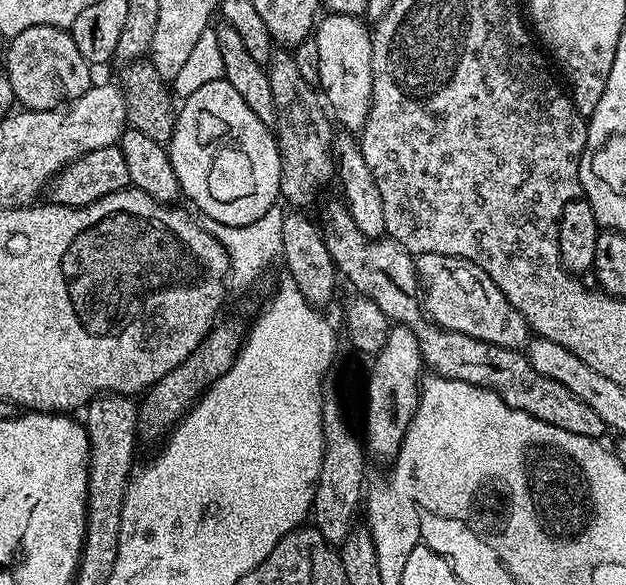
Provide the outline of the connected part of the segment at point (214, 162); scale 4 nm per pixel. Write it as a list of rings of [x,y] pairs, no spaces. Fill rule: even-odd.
[[[223,78],[200,86],[196,94],[185,97],[177,109],[177,124],[168,143],[172,170],[176,170],[178,186],[183,197],[187,196],[202,216],[212,218],[224,226],[248,226],[268,210],[279,203],[282,191],[282,173],[278,142],[266,144],[266,136],[254,136],[254,118],[252,110],[244,98],[230,92],[230,84]]]

